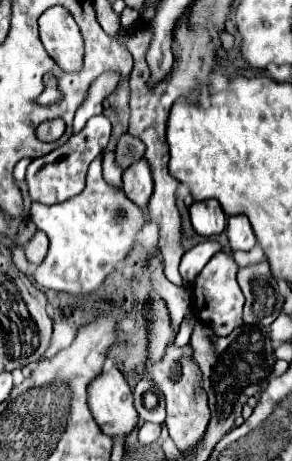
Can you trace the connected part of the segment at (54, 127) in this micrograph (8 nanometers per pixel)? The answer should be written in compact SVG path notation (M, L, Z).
M52 119L52 121L44 121L42 125L38 125L36 129L36 137L40 141L46 141L46 143L52 143L56 139L60 139L60 135L64 133L66 125L62 119Z

